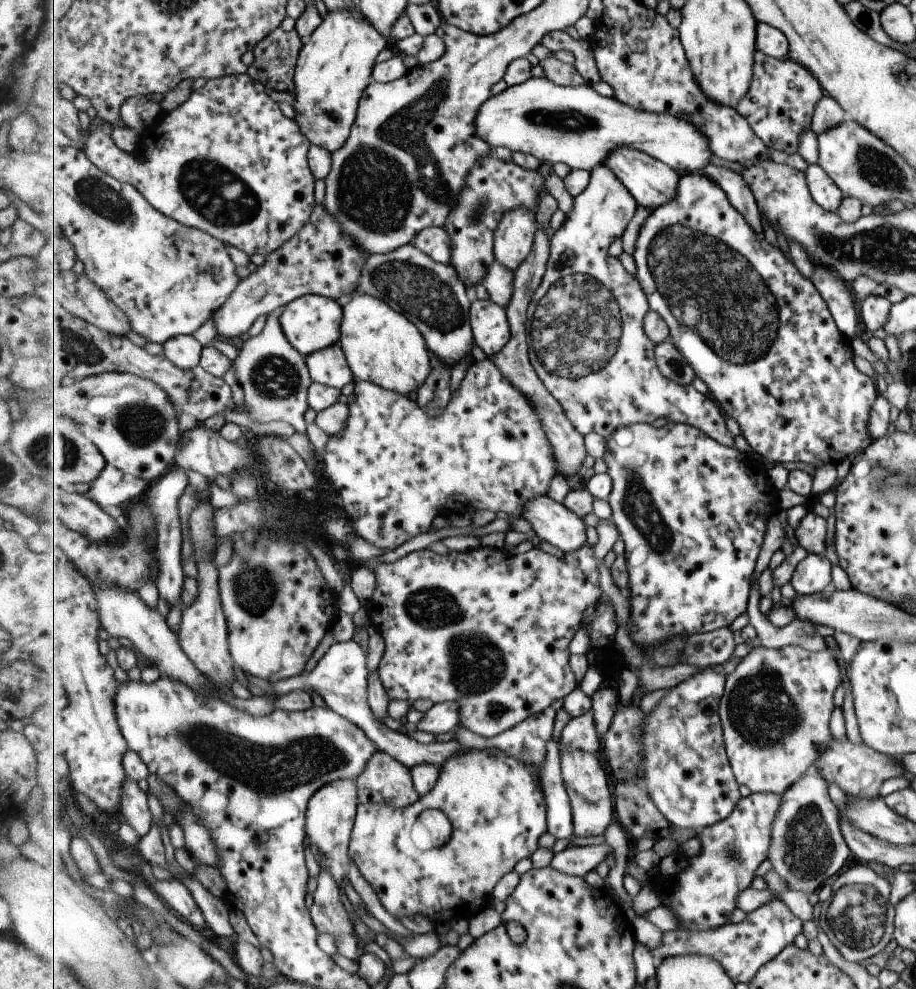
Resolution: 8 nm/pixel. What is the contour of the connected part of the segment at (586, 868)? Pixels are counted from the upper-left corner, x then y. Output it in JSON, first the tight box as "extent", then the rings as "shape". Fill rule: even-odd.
{"extent":[551,843,613,878],"shape":[[[605,843],[599,846],[568,847],[556,854],[551,867],[567,875],[586,878],[589,872],[596,871],[611,855],[613,848]]]}

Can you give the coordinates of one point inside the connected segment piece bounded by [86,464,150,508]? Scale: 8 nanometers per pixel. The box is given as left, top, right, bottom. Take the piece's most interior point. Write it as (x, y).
(114, 487)

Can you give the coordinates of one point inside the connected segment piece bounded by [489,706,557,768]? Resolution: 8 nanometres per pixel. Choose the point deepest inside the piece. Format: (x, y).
(528, 741)

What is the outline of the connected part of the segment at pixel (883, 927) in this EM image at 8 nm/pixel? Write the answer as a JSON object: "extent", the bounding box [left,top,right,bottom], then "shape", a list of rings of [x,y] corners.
{"extent":[816,865,895,965],"shape":[[[867,865],[851,866],[835,876],[830,886],[831,893],[822,902],[816,922],[844,960],[865,965],[871,956],[882,952],[893,938],[895,908],[889,901],[889,888],[881,875],[875,874]]]}

